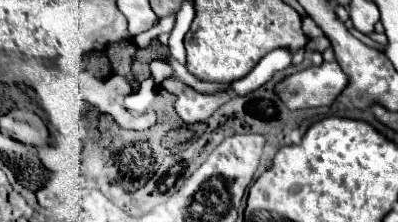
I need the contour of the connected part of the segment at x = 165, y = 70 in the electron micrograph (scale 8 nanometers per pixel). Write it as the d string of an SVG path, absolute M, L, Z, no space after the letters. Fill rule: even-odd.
M152 61L150 63L150 71L152 71L152 77L154 77L156 83L162 83L168 77L168 73L172 75L168 63L162 63L162 61Z

